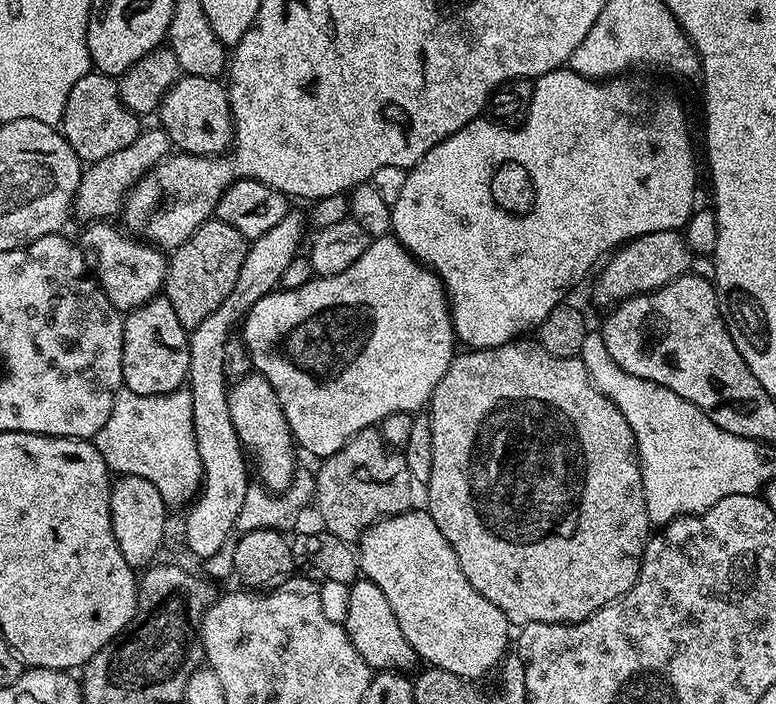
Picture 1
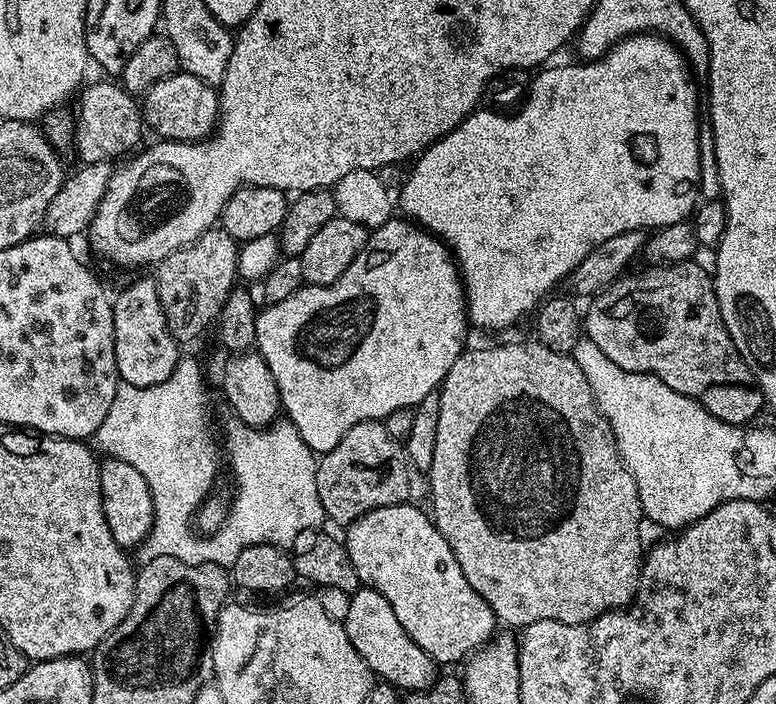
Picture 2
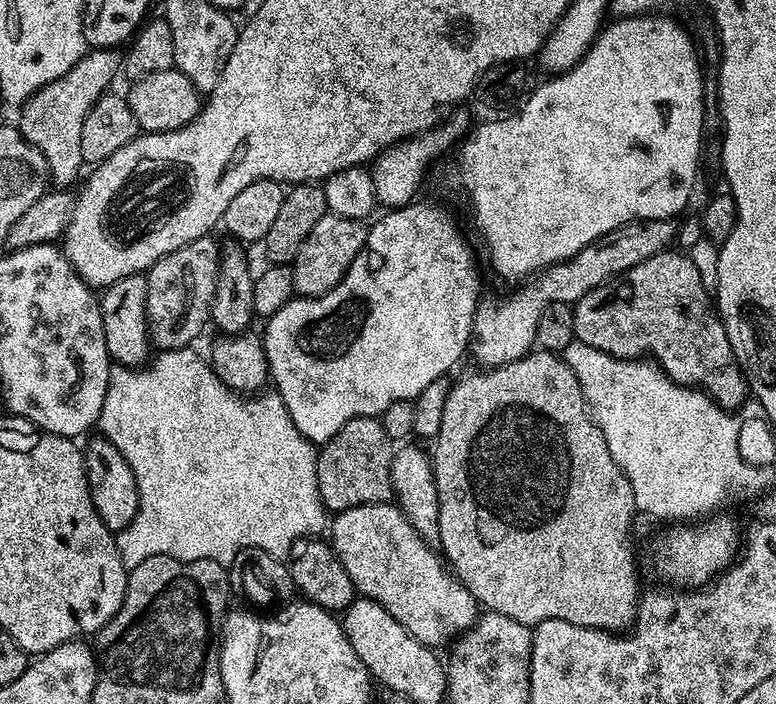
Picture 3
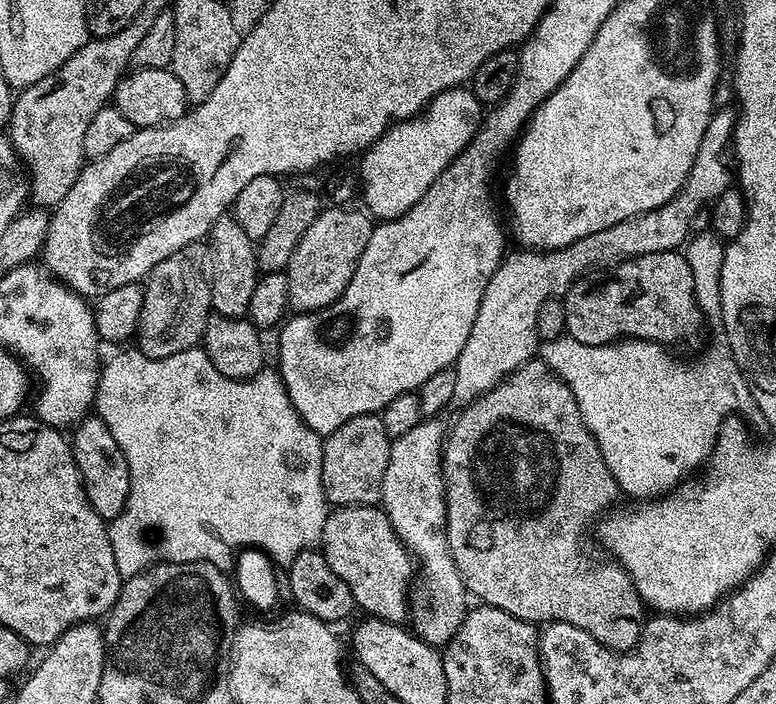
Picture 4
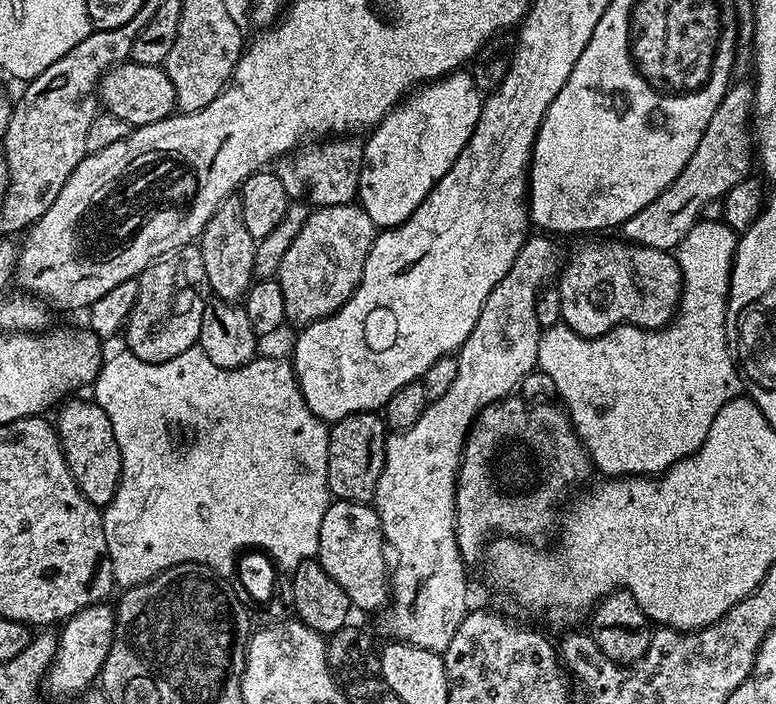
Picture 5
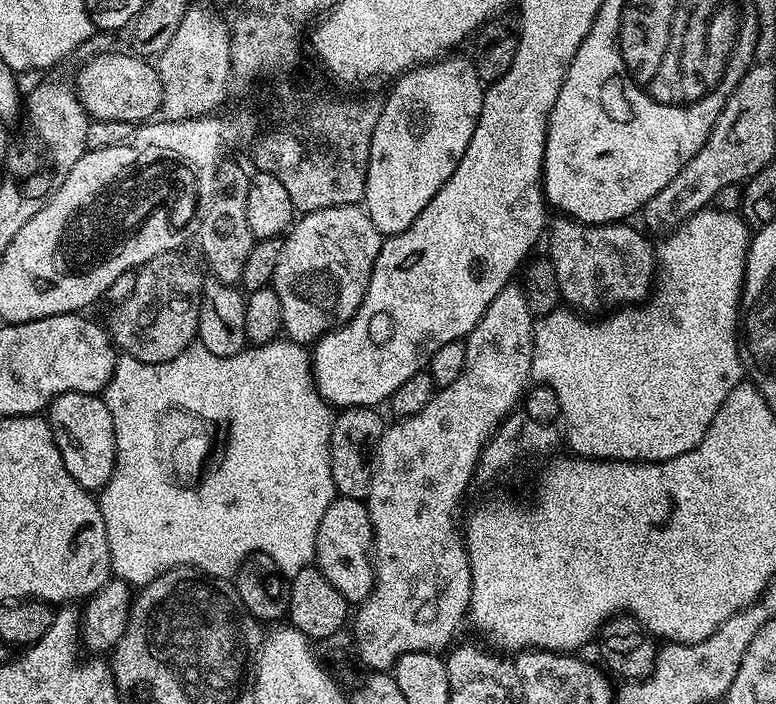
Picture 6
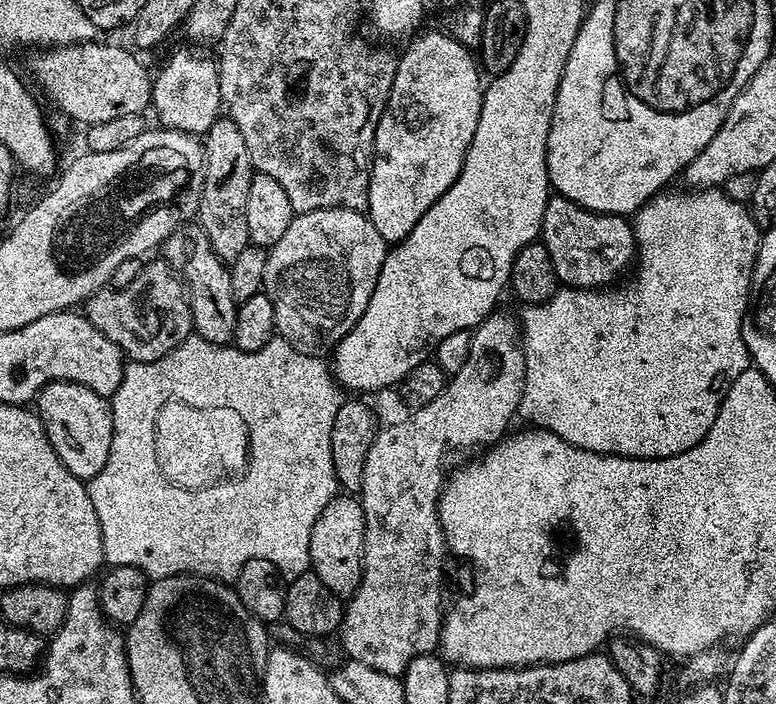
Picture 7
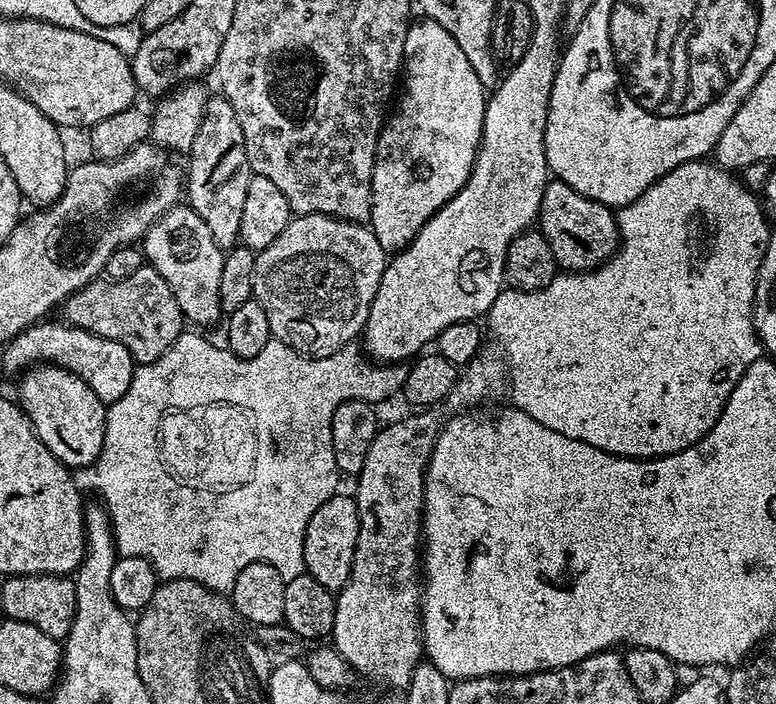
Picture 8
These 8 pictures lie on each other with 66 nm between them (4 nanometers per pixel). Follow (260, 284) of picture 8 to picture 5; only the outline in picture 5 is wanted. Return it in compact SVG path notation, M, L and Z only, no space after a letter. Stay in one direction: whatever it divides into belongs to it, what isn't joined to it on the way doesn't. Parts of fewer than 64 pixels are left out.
M356 202L309 211L306 226L290 242L290 250L286 250L278 273L286 302L284 319L289 325L303 326L333 316L356 293L377 231Z

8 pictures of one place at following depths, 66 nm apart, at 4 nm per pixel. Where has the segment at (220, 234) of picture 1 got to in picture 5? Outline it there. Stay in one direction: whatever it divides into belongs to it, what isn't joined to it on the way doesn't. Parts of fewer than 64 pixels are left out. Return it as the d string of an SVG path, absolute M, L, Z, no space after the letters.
M195 243L179 249L177 260L161 258L140 273L138 298L128 315L128 323L122 329L127 351L142 362L166 362L178 358L182 350L197 347L202 330L202 314L210 299L206 278L206 265Z

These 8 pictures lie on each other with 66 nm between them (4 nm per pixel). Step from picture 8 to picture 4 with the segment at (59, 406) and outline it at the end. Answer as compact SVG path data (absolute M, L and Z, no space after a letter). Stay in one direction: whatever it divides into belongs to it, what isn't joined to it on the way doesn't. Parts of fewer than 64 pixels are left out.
M89 414L75 425L70 443L74 462L84 483L86 498L90 506L94 506L94 514L106 522L117 520L126 506L126 498L130 498L130 466L126 466L126 454L122 454L122 446L114 442L110 426L106 426L101 416Z

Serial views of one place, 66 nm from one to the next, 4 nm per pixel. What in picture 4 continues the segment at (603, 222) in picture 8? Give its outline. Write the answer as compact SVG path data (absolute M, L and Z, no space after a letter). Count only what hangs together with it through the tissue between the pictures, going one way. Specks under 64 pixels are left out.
M683 251L642 254L633 260L624 260L611 269L609 276L601 280L581 278L563 297L566 310L565 333L586 346L614 344L617 340L649 340L652 344L673 346L688 344L700 332L700 323L706 317L701 312L694 294L694 274L690 274L690 262Z

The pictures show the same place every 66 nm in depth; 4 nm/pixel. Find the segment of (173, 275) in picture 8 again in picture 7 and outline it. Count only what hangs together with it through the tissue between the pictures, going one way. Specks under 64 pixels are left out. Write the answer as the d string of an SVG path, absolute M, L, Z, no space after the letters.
M189 222L166 237L162 245L162 259L184 281L195 335L206 338L206 342L231 345L238 302L230 290L230 274L225 261L214 254L214 246L210 246L199 223Z

